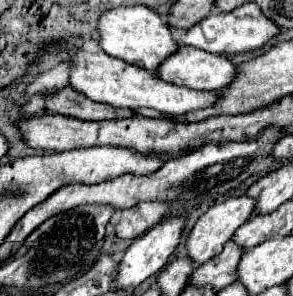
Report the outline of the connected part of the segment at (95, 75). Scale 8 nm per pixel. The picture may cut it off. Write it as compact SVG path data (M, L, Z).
M81 50L75 56L71 56L69 60L75 64L75 68L71 70L71 76L69 76L69 84L77 92L85 94L87 98L91 98L95 102L111 104L115 108L131 108L131 110L153 108L153 110L169 114L169 116L183 116L193 110L213 106L221 98L221 94L215 90L193 90L187 86L165 82L155 72L149 72L145 68L137 68L137 66L127 64L119 58L113 58L105 52L89 54L89 52Z

